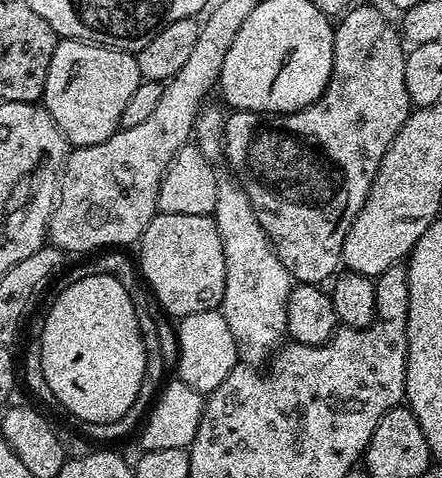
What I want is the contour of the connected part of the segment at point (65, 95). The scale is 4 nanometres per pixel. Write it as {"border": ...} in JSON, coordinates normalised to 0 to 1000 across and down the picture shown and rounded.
{"border":[[[136,82],[113,123],[95,218],[156,305],[219,303],[271,268],[276,232],[321,163],[305,117],[276,103],[206,94],[201,86]]]}

